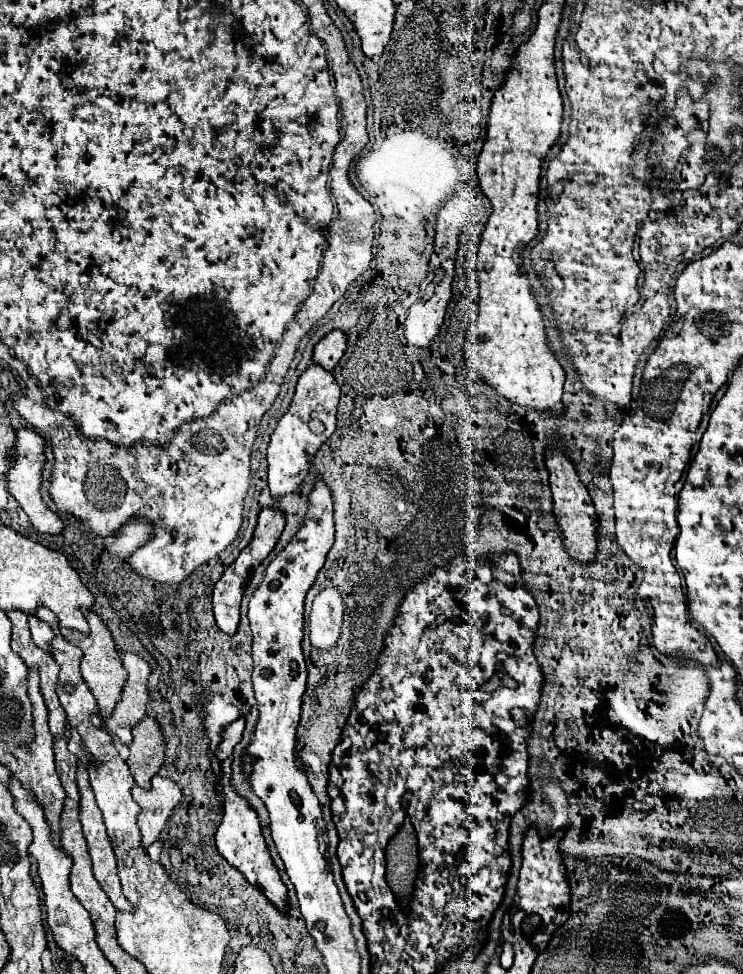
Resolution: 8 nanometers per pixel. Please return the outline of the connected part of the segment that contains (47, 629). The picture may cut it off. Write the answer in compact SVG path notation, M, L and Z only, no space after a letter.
M32 615L28 617L28 623L30 623L30 631L32 631L32 639L34 639L34 643L36 643L40 649L48 651L48 641L54 639L52 627L50 627L48 623L44 623L44 621L38 621L38 619L32 617Z

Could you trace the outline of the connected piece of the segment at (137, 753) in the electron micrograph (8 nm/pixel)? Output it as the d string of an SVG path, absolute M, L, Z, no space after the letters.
M144 717L138 727L134 727L132 735L134 741L130 743L128 767L134 775L134 781L140 787L150 789L150 779L160 771L166 757L166 739L162 735L160 723L152 717Z

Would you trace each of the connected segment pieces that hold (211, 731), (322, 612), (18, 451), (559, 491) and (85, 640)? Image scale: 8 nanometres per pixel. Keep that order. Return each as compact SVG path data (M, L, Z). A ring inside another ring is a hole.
M220 695L208 697L208 703L204 705L204 725L206 725L208 737L212 741L210 743L210 755L212 755L212 769L216 775L220 775L220 763L214 757L214 751L218 747L218 743L222 741L222 729L238 717L240 717L240 711L234 705L226 703Z
M326 587L312 603L310 611L310 641L314 647L330 649L338 641L344 617L344 601L338 587Z
M20 427L16 429L16 445L10 451L10 467L8 467L8 491L16 497L16 501L24 507L26 515L30 517L30 523L40 531L40 533L50 533L58 535L64 527L62 519L48 509L48 505L40 497L40 473L44 467L44 439L34 433L32 429Z
M548 451L546 453L546 467L550 471L550 489L552 489L552 501L554 501L554 513L556 513L556 521L560 525L560 533L564 537L564 549L570 555L570 559L574 561L582 561L582 563L594 563L596 559L596 529L598 529L598 515L596 509L592 505L592 499L586 491L586 487L582 487L574 465L570 463L570 459L566 459L560 453Z
M86 611L86 619L88 619L88 625L90 625L90 635L80 635L78 639L78 645L84 653L82 657L82 677L86 681L86 685L90 687L90 691L94 693L96 701L98 701L98 707L100 707L100 715L104 719L108 719L120 699L120 693L122 693L122 687L126 685L126 669L122 667L122 659L116 651L116 645L112 641L112 635L108 631L108 627L100 621L100 617L96 613L88 613Z

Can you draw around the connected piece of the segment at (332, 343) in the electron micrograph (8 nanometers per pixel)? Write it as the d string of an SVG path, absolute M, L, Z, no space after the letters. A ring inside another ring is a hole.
M334 329L330 331L328 335L324 335L318 345L314 347L314 357L312 361L328 371L332 371L338 363L338 359L342 357L344 349L346 349L346 343L348 343L348 335L340 329Z

